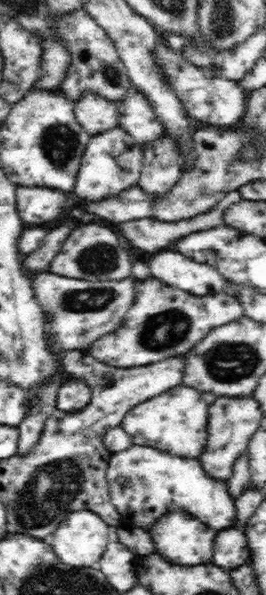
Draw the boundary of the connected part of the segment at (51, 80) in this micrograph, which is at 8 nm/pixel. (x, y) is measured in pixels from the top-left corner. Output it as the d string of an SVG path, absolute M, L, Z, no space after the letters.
M40 40L42 54L41 68L42 74L38 76L32 91L39 89L46 90L59 90L58 86L62 83L62 78L66 76L66 66L70 64L70 55L66 53L64 45L58 44L58 41L50 43L48 40Z

